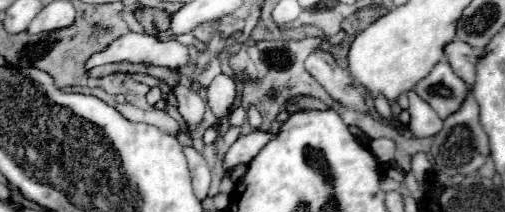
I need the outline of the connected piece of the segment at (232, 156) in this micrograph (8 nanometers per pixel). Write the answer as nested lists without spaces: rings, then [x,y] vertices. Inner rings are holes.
[[[253,130],[251,134],[239,136],[235,140],[235,144],[229,148],[229,152],[225,156],[225,162],[223,162],[223,168],[227,170],[227,168],[233,168],[233,166],[237,166],[241,162],[249,164],[273,136],[275,134],[265,132],[265,130]]]

